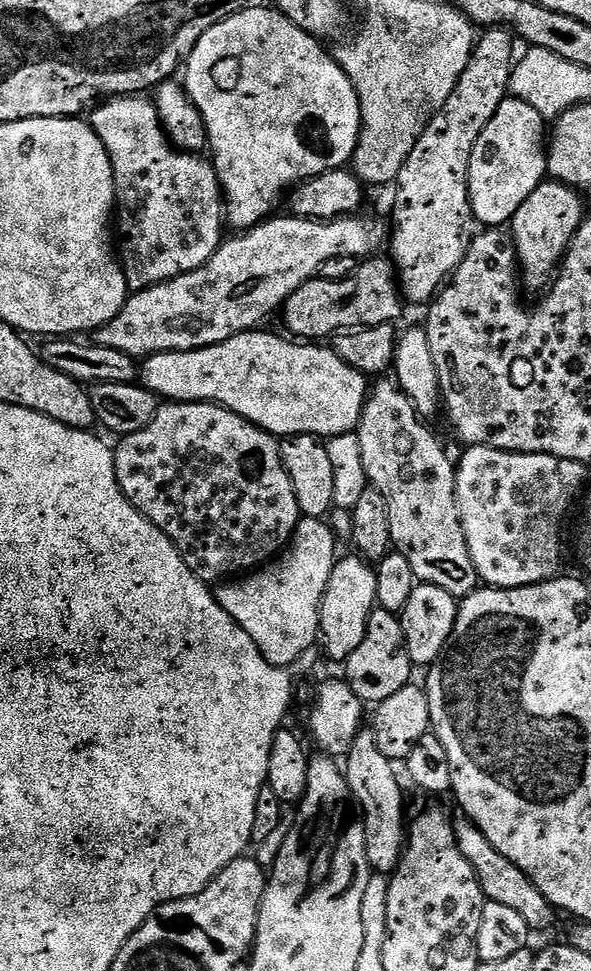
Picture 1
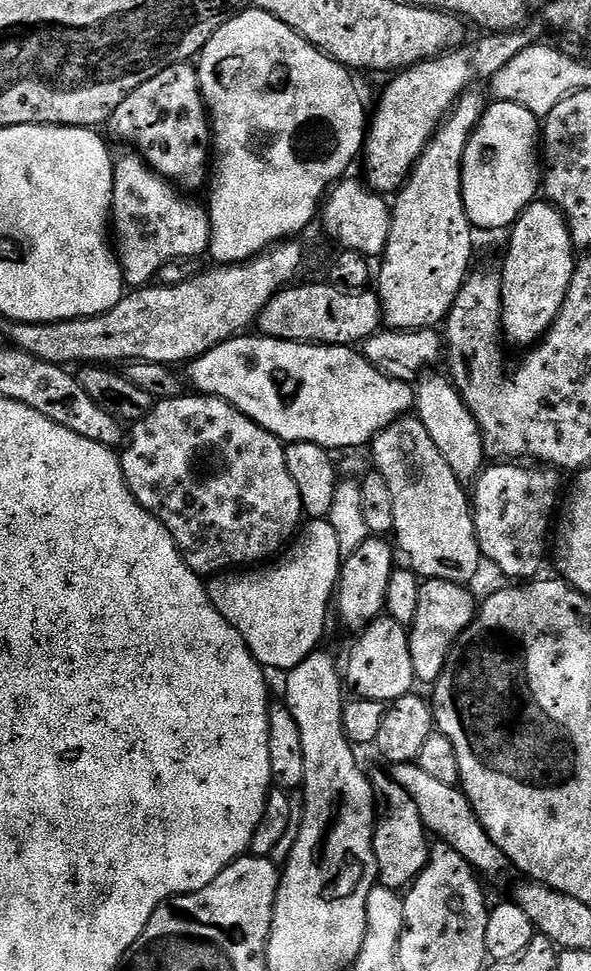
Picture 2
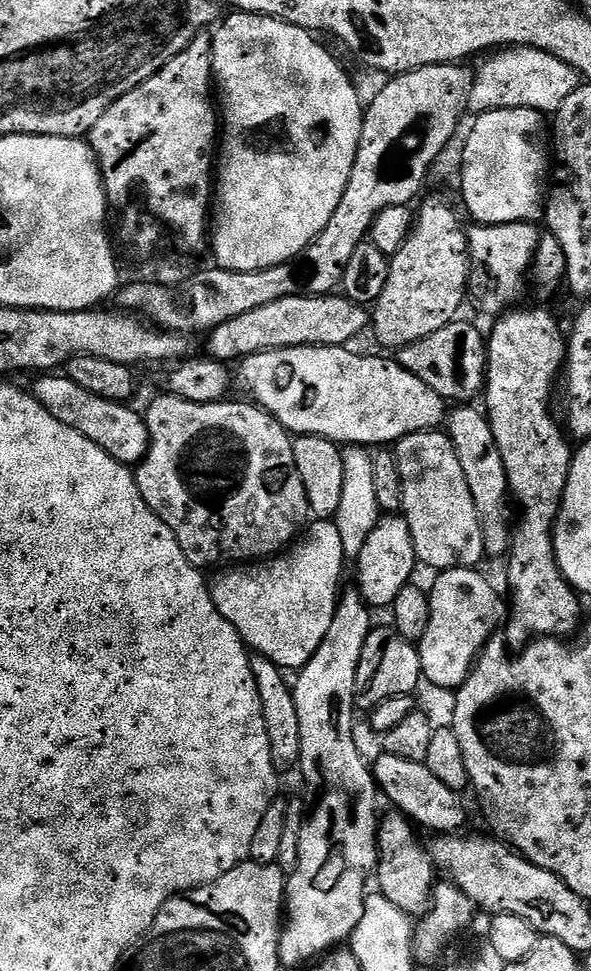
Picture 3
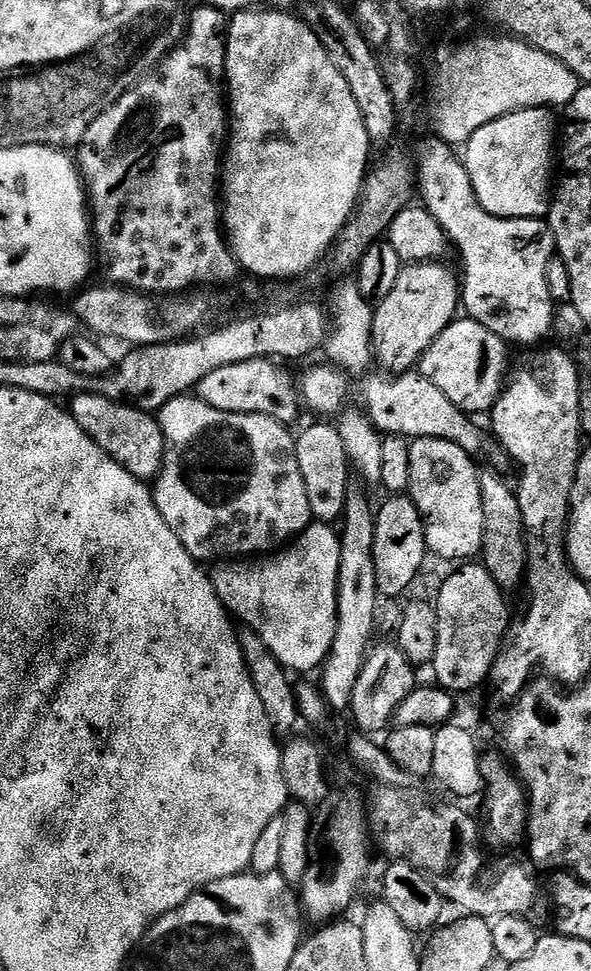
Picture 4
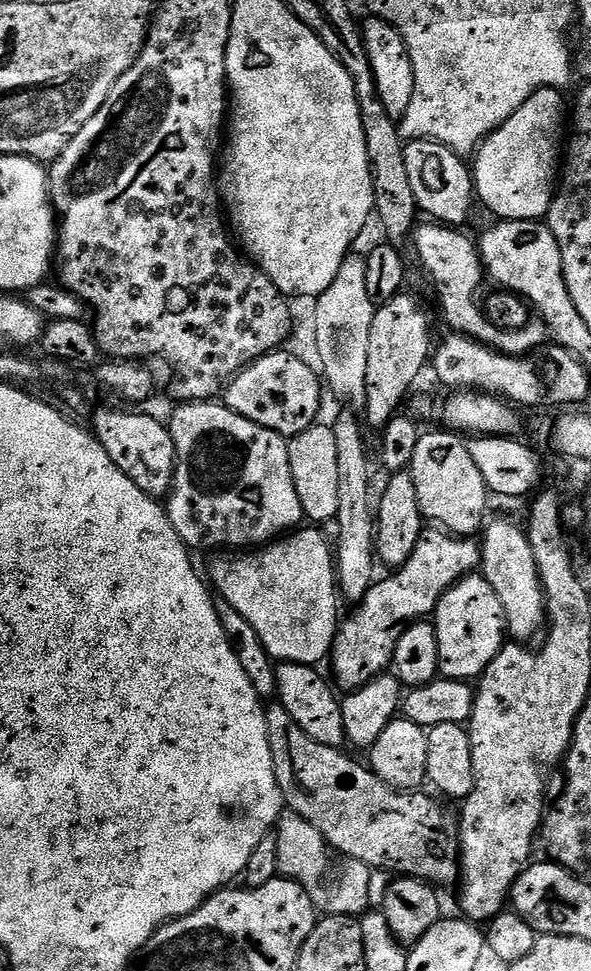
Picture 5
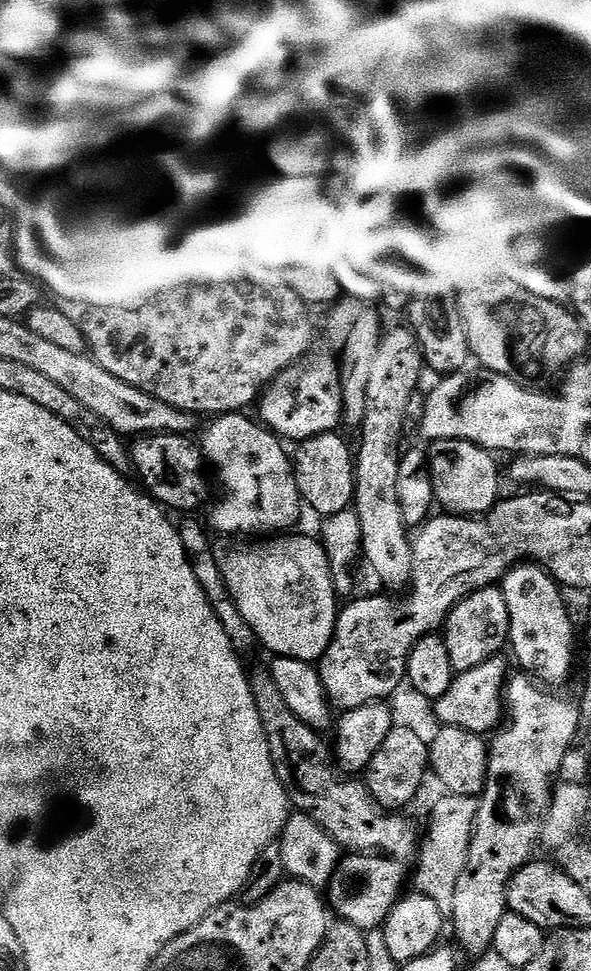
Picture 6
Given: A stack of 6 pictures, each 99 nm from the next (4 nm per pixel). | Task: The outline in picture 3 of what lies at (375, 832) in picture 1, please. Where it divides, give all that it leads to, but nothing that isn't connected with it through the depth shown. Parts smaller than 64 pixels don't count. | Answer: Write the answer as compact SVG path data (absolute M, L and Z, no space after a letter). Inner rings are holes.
M389 811L389 816L379 821L376 829L376 847L378 849L378 863L374 869L374 880L378 883L378 891L398 910L402 910L413 918L419 918L428 911L432 902L434 879L434 865L427 847L420 848L416 841L417 829L411 820L402 812Z

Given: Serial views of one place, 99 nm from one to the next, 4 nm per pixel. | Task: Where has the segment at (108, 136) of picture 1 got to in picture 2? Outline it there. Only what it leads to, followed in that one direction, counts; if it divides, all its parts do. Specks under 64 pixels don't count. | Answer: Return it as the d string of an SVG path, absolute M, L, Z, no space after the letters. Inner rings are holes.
M131 154L125 160L117 159L112 178L112 214L110 228L114 233L114 251L120 261L125 285L135 290L151 285L152 280L167 264L175 260L192 260L195 256L208 252L208 243L212 237L212 227L208 209L196 200L187 200L185 193L177 189L170 180L152 171L139 155Z

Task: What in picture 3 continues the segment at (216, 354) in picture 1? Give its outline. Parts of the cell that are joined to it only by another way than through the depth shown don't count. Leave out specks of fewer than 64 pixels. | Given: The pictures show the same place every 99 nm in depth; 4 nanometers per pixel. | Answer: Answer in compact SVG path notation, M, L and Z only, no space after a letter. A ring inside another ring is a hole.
M302 346L259 352L239 361L240 384L253 396L249 397L271 414L289 434L324 436L341 446L392 446L410 434L436 430L445 423L446 402L434 390L430 390L422 378L414 378L414 374L396 363L395 359L363 356L352 350L348 346Z

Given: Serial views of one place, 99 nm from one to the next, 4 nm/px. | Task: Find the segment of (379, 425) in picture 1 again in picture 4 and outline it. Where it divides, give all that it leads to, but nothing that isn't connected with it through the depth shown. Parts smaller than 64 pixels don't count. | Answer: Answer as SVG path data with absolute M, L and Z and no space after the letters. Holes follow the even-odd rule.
M422 438L413 440L410 443L410 486L407 495L411 496L414 506L418 506L420 516L424 519L424 533L428 543L429 553L434 557L441 556L444 560L456 560L455 562L468 562L473 558L479 557L484 551L484 515L482 514L482 492L480 490L480 473L481 469L476 468L477 461L468 455L462 446L454 442L446 442L442 438Z

